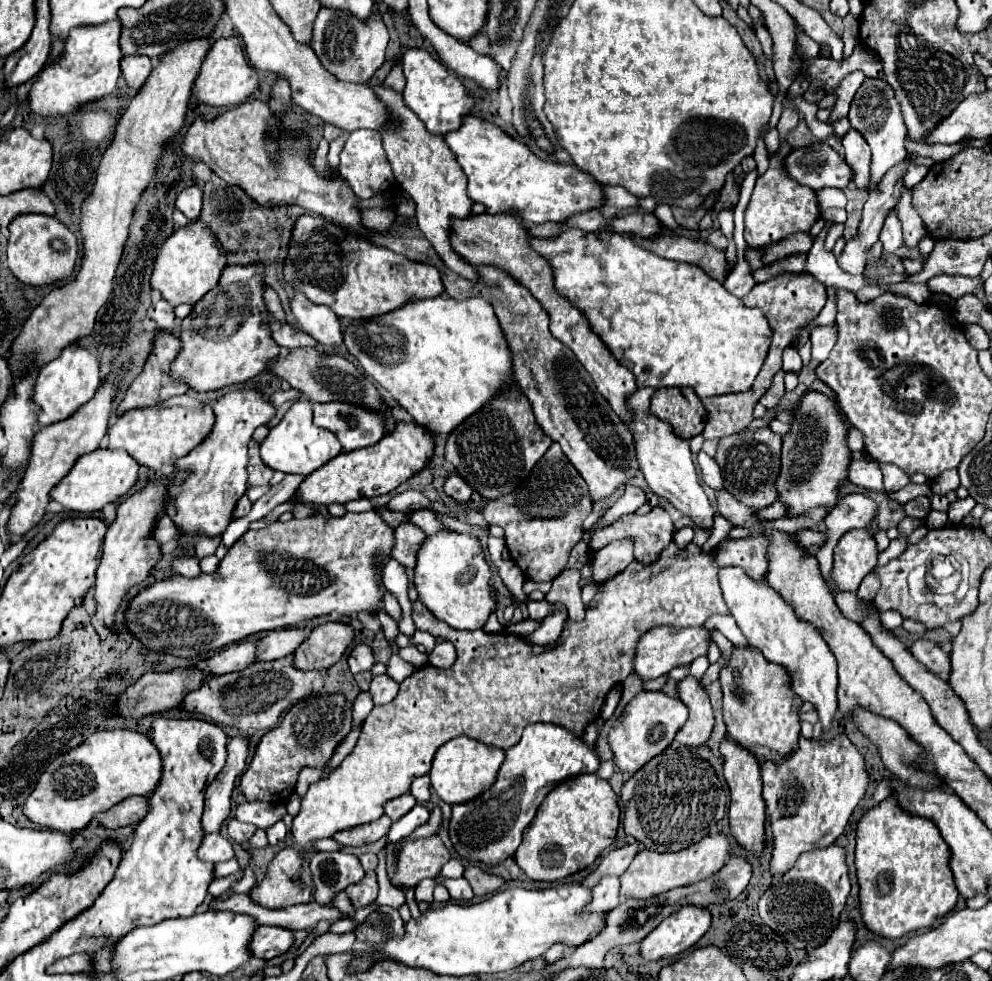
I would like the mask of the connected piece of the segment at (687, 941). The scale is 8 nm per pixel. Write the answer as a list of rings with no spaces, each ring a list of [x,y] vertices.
[[[686,905],[680,911],[666,917],[648,937],[640,943],[640,955],[644,961],[658,961],[676,957],[690,949],[710,927],[710,911],[694,909]]]

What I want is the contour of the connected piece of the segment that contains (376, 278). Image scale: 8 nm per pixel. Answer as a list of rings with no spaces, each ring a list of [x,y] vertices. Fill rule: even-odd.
[[[302,215],[290,241],[290,247],[302,247],[302,253],[296,259],[288,257],[284,263],[284,279],[294,289],[302,289],[312,303],[330,307],[340,319],[372,319],[374,315],[400,309],[408,301],[444,295],[436,267],[414,265],[414,261],[406,261],[406,257],[394,255],[394,251],[352,235],[338,239],[340,243],[328,243],[330,229],[326,219]]]

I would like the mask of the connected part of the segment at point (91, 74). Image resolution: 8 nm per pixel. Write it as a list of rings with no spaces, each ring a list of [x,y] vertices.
[[[118,19],[100,25],[80,25],[70,29],[70,33],[78,35],[68,35],[66,51],[62,51],[62,55],[54,63],[42,69],[40,79],[34,83],[30,91],[32,111],[42,117],[66,115],[84,103],[102,99],[104,95],[112,93],[120,77],[120,29],[122,23]]]

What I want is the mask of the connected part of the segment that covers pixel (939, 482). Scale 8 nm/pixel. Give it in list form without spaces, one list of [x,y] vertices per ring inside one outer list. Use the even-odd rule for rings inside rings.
[[[951,469],[942,472],[930,483],[932,492],[939,495],[946,495],[950,491],[955,491],[959,486],[960,479],[957,469]],[[941,486],[943,486],[943,489],[941,489]]]

